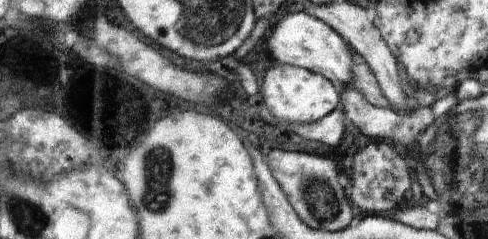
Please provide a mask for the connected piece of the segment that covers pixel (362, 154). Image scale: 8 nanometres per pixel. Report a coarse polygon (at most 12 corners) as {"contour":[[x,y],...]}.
{"contour":[[392,143],[353,154],[350,194],[366,213],[398,208],[408,167]]}

